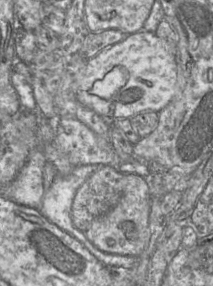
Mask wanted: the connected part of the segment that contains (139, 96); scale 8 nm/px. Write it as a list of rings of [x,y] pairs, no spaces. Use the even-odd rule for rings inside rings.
[[[141,30],[127,35],[122,41],[88,59],[75,80],[77,100],[108,121],[131,118],[142,111],[162,110],[172,100],[177,85],[177,54],[155,32]]]

